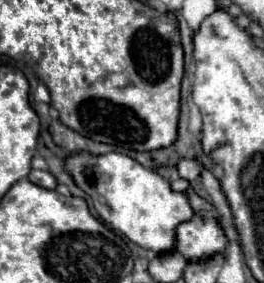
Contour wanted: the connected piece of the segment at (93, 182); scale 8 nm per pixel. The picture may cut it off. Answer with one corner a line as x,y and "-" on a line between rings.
77,153
67,157
67,171
75,183
93,199
93,205
101,219
115,231
127,235
133,243
155,253
167,253
175,249
175,231
181,223
191,221
195,211
185,193
175,193
159,173
143,167
135,159
121,153
89,155

